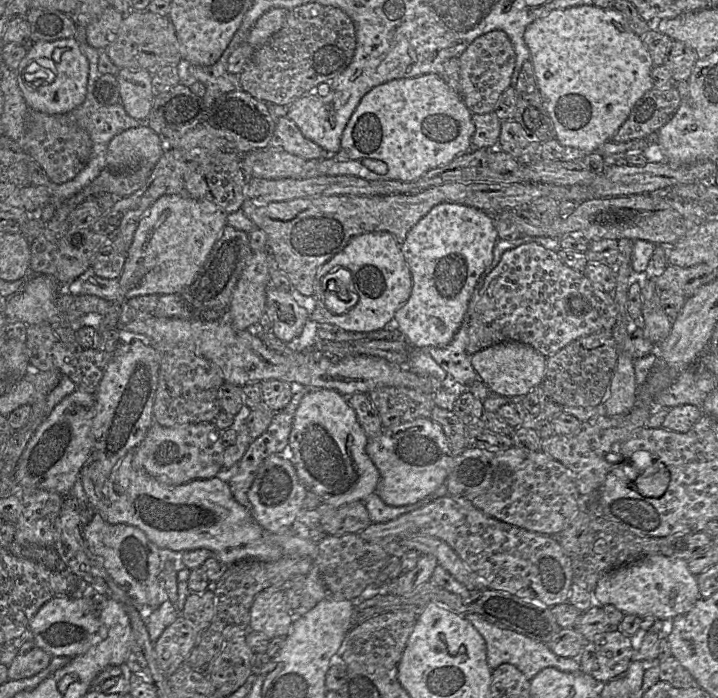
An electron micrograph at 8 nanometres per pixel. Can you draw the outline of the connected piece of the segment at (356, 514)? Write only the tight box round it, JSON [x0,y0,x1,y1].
[316,501,371,535]

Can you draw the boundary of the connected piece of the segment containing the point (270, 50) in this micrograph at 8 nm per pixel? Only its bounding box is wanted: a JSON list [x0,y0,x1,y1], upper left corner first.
[240,3,356,106]

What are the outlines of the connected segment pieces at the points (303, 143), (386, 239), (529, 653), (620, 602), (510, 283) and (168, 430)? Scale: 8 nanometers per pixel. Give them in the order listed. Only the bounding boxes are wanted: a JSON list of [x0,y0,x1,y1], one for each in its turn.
[[274,117,327,158],[309,231,412,333],[464,614,580,681],[593,554,702,622],[466,243,617,357],[134,422,224,485]]

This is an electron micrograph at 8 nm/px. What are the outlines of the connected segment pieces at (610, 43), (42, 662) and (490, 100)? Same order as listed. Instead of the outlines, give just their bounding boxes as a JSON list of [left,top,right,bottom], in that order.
[[524,5,654,153],[8,640,53,680],[459,30,516,114]]

